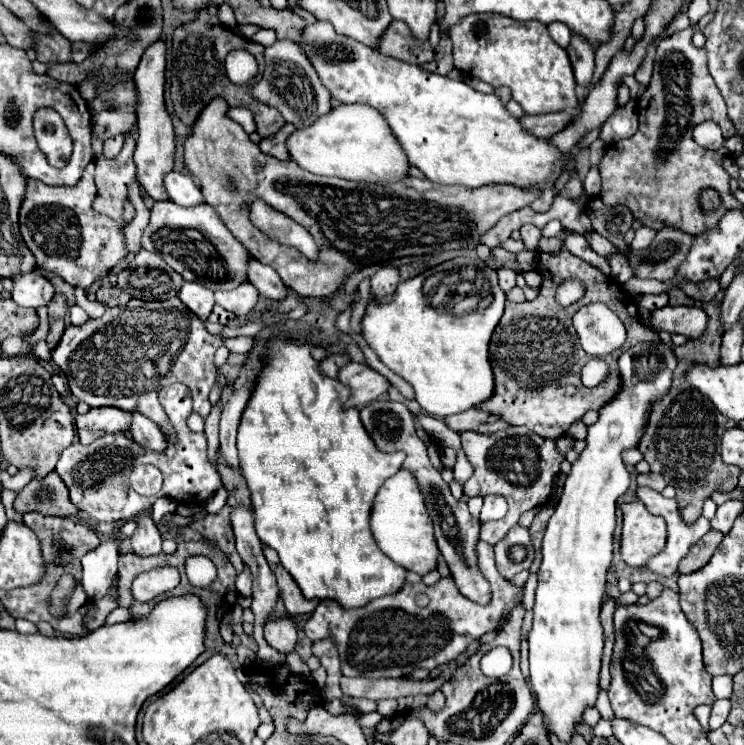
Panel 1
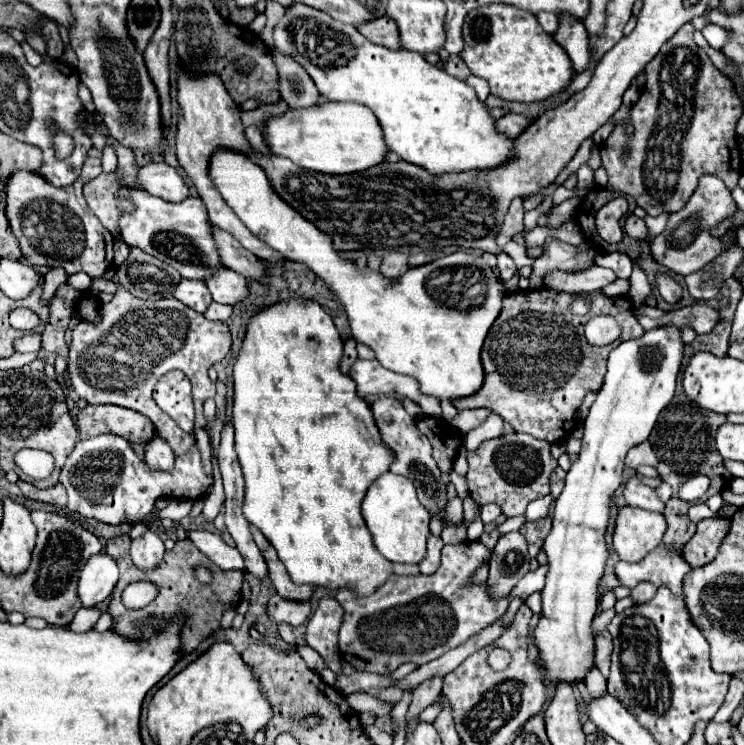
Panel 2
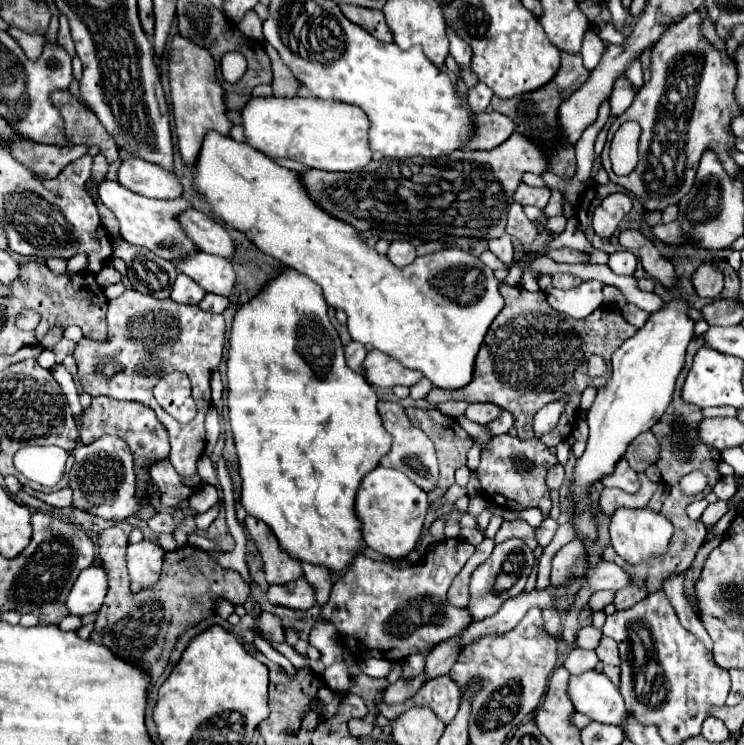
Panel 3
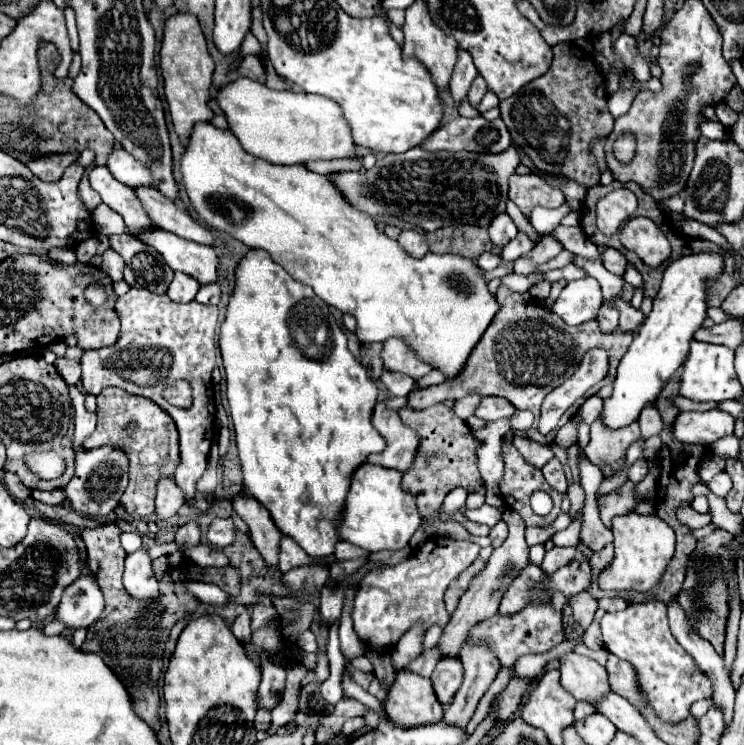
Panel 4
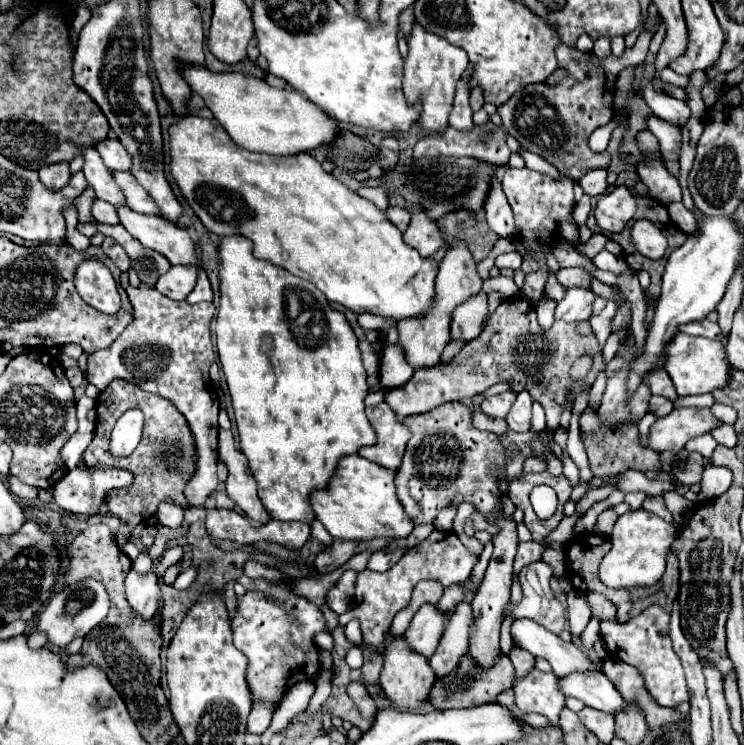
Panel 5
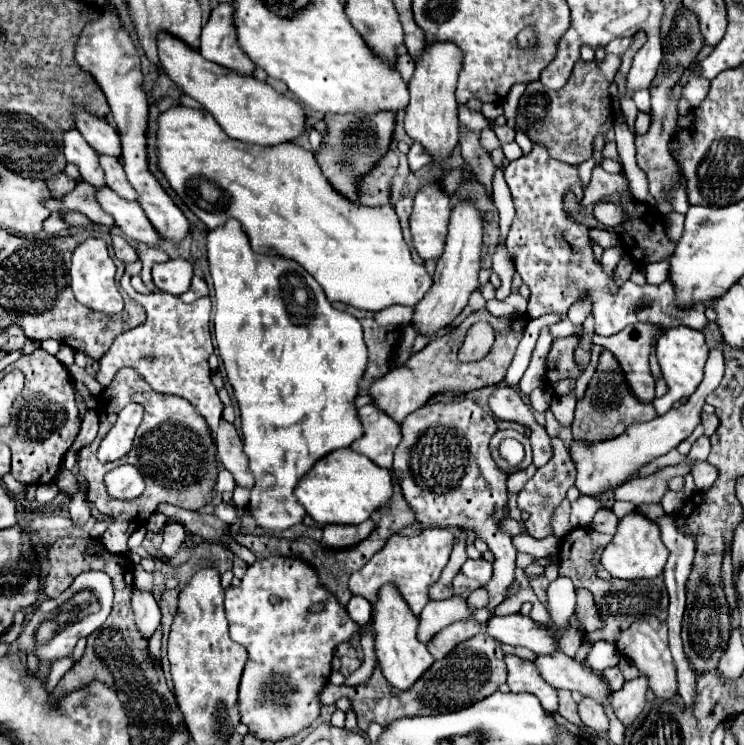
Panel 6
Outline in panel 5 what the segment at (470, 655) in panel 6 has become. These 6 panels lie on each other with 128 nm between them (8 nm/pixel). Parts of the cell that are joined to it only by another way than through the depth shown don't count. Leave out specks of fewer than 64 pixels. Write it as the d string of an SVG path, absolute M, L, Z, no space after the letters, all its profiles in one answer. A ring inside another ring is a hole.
M464 656L460 668L456 668L456 672L452 672L452 676L446 676L444 680L436 680L428 704L432 704L434 708L440 708L440 710L488 704L488 702L494 702L500 692L512 688L512 682L514 682L514 666L508 656L502 656L500 664L496 664L496 668L490 668L488 672L484 672L484 668L476 668L476 664L472 664L472 660L468 656Z

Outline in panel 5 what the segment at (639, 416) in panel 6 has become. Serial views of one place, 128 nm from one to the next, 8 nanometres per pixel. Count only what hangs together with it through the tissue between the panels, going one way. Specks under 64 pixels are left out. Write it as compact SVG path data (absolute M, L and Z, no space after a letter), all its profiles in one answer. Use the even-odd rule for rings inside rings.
M586 408L584 414L580 416L580 430L582 430L582 440L586 446L586 454L590 460L590 468L594 472L594 476L602 478L602 476L612 476L612 474L620 474L628 468L640 470L640 472L660 472L660 454L656 454L652 448L642 448L638 444L638 428L636 424L628 426L628 428L616 428L616 432L606 432L604 428L600 428L600 418L594 410Z

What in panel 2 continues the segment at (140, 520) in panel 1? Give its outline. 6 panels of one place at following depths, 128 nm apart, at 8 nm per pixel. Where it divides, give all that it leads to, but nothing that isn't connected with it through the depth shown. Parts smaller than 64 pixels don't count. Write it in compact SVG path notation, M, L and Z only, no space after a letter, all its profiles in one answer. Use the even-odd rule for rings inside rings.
M146 530L140 538L132 540L130 556L140 570L152 570L164 556L164 542L154 530Z

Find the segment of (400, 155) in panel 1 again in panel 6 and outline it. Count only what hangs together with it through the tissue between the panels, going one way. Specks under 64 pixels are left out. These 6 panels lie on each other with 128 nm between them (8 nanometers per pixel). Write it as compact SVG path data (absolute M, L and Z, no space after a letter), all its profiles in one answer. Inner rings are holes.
M168 34L158 36L158 56L162 62L162 72L170 76L170 80L188 96L198 100L230 138L246 144L276 146L294 142L306 130L304 108L296 100L278 94L266 82L260 82L254 76L242 76L220 64L204 60L204 56L200 56L196 50L190 50L186 44Z

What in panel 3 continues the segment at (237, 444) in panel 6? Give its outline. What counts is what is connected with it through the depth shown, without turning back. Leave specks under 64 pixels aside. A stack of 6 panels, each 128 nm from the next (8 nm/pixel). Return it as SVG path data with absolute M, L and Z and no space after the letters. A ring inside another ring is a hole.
M246 516L246 530L262 556L268 584L284 586L304 576L300 562L280 552L280 544L276 544L276 538L272 536L272 532L268 532L266 524L260 524L260 520L256 520L254 516Z

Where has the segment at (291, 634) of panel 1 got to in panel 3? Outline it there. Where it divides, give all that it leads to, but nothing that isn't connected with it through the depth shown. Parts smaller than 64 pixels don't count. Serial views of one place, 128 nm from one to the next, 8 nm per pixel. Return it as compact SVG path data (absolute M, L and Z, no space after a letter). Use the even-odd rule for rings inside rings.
M300 578L286 586L270 586L268 602L292 610L308 610L316 604L316 598L312 586L304 578Z

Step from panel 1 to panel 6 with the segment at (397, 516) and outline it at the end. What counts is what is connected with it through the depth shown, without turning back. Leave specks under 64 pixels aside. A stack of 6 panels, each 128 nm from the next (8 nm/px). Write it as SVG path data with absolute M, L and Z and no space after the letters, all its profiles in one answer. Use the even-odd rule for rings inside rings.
M340 448L324 456L296 486L296 498L320 524L362 524L372 512L382 510L392 498L392 474L352 448Z

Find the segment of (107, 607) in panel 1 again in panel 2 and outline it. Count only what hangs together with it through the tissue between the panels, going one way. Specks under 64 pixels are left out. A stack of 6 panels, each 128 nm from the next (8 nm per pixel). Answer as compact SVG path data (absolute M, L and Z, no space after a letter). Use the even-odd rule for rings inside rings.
M80 608L72 620L72 624L68 626L72 632L88 632L94 628L94 624L98 622L102 610L100 608Z

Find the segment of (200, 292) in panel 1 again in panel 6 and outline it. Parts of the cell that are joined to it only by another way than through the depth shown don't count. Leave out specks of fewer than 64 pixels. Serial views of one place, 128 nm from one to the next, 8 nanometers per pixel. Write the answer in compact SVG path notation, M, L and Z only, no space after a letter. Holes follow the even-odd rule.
M182 258L168 260L164 264L156 264L152 268L152 278L158 290L170 292L174 296L184 294L192 282L192 264Z

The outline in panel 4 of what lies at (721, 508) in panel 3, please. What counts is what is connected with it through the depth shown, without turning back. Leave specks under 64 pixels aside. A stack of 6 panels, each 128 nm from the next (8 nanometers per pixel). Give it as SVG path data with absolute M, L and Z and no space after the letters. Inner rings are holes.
M680 508L678 520L684 522L684 524L688 524L690 528L704 528L706 524L712 522L712 516L710 511L702 514L696 512L696 510L692 510L692 508Z

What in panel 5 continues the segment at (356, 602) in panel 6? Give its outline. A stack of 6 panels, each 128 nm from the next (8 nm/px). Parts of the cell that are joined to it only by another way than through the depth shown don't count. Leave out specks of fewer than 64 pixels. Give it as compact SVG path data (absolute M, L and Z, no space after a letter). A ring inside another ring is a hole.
M350 620L344 628L344 634L346 634L346 640L352 644L352 646L360 646L362 644L362 632L360 632L360 622L358 620Z

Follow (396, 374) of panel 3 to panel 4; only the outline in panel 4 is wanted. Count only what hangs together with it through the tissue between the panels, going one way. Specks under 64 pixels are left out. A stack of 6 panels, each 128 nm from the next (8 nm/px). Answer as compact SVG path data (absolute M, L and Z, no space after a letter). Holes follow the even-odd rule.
M400 340L384 342L382 364L384 364L384 370L400 372L414 380L422 378L424 374L428 374L432 370L432 368L428 368L428 364L420 364L420 360L416 360L416 356L412 356L412 352L408 352L408 348L404 348L404 344L400 344Z

